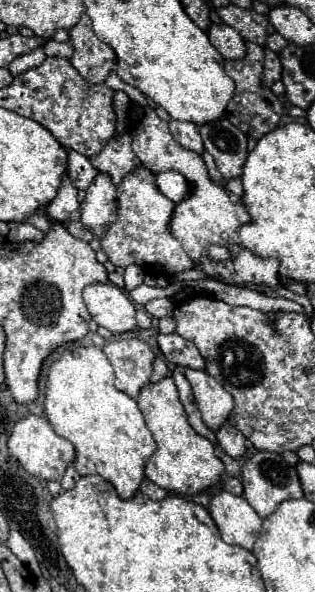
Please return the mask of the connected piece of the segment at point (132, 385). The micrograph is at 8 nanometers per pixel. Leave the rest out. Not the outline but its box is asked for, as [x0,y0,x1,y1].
[70,333,157,402]

